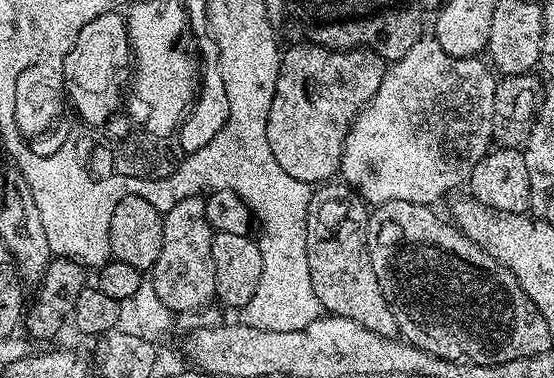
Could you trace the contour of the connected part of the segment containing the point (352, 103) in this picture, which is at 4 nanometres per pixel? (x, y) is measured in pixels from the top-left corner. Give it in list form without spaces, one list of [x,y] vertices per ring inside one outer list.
[[[309,41],[287,46],[282,51],[282,64],[276,77],[272,109],[268,109],[266,130],[272,157],[276,157],[280,169],[296,177],[296,181],[304,181],[311,185],[322,185],[333,180],[339,174],[342,165],[342,150],[346,144],[350,124],[374,96],[376,89],[380,89],[380,81],[384,81],[387,66],[387,60],[381,59],[375,51],[329,51],[327,47],[320,47],[317,43]]]

